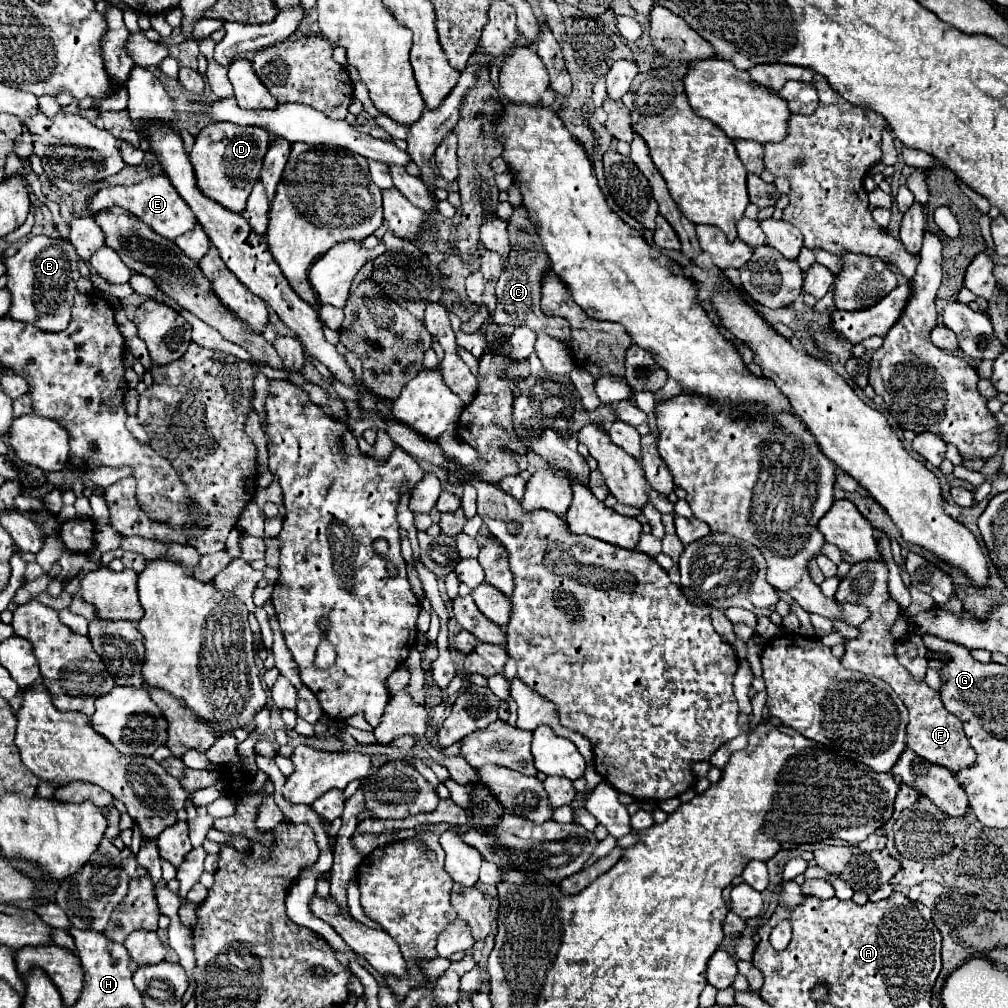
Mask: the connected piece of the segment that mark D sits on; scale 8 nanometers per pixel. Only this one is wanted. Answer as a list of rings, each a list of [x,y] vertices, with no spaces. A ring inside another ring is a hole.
[[[215,122],[203,128],[195,140],[189,160],[195,168],[195,180],[203,196],[241,214],[251,194],[251,184],[259,180],[263,156],[269,148],[269,134],[257,126],[235,126],[229,122]]]

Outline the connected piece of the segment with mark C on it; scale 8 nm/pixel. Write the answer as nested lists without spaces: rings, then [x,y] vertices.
[[[517,208],[507,224],[507,232],[511,238],[511,254],[507,258],[507,268],[503,270],[499,282],[497,282],[497,308],[493,312],[495,324],[513,324],[515,328],[527,326],[533,332],[547,332],[555,338],[559,338],[565,346],[569,342],[571,330],[569,322],[565,318],[557,316],[545,316],[539,308],[539,292],[541,292],[541,278],[545,276],[545,270],[549,268],[549,258],[541,246],[541,240],[537,236],[535,226],[531,226],[525,208]]]

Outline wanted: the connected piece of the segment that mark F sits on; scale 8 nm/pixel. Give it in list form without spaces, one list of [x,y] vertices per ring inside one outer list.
[[[865,560],[863,564],[851,566],[849,574],[841,580],[839,590],[835,598],[839,602],[851,602],[851,604],[861,604],[871,610],[871,618],[865,620],[859,630],[859,638],[847,640],[845,644],[845,656],[841,658],[841,664],[849,670],[857,670],[863,674],[877,676],[885,680],[897,696],[903,700],[903,704],[909,710],[909,726],[907,726],[907,746],[915,750],[921,758],[945,766],[951,772],[959,772],[961,768],[967,768],[975,762],[975,750],[971,748],[961,722],[949,714],[941,702],[941,696],[937,690],[931,690],[925,682],[913,680],[913,676],[897,662],[895,658],[895,640],[891,638],[891,626],[901,614],[899,604],[889,596],[887,590],[887,580],[889,580],[889,568],[887,562],[883,560]]]

